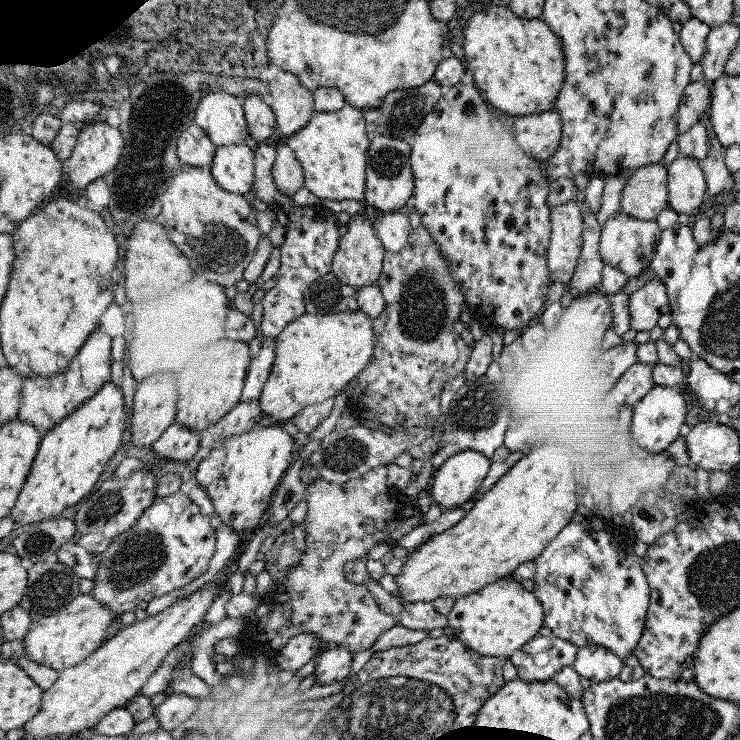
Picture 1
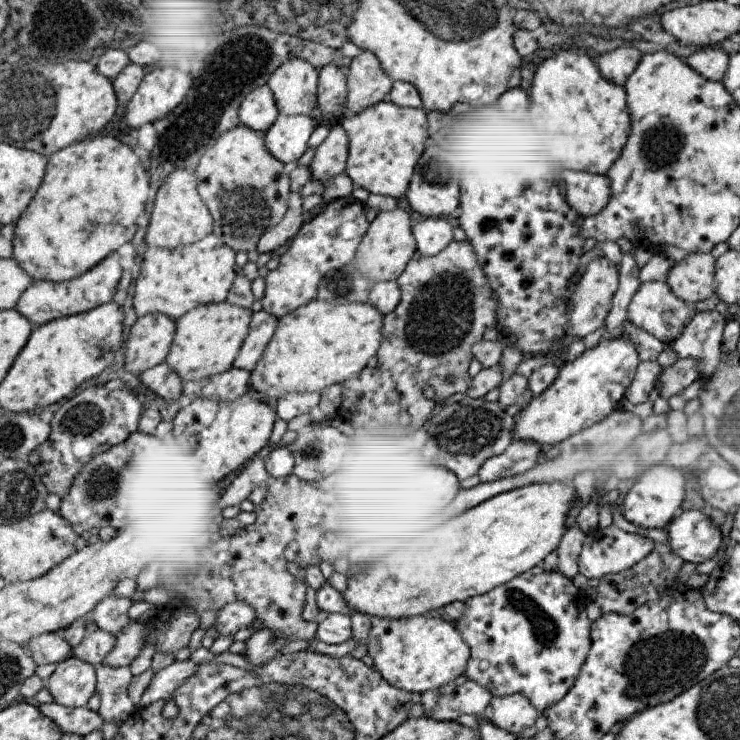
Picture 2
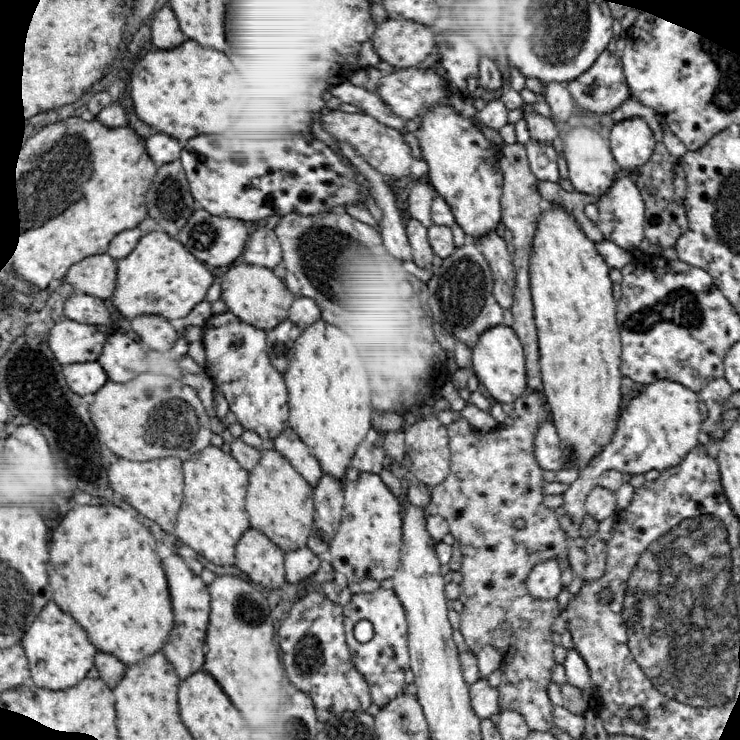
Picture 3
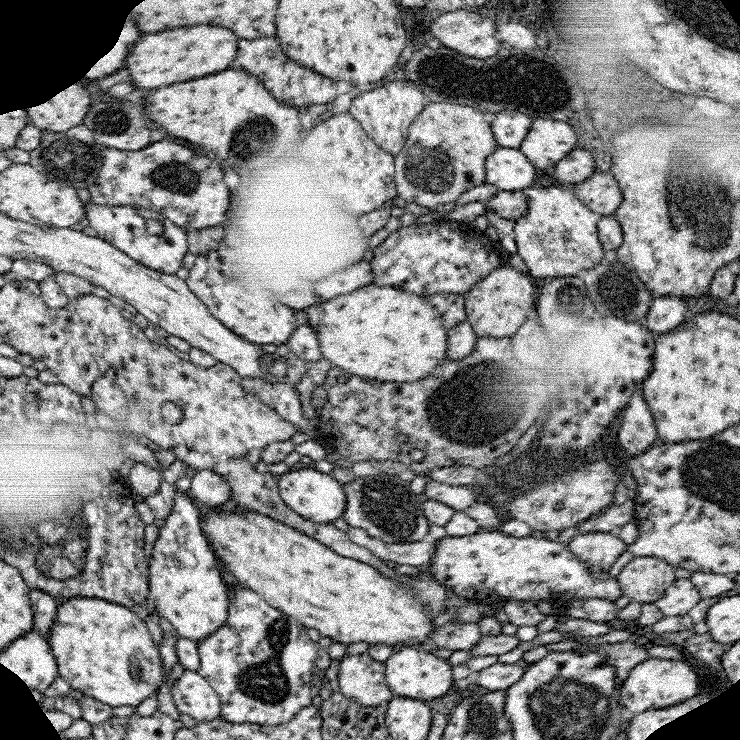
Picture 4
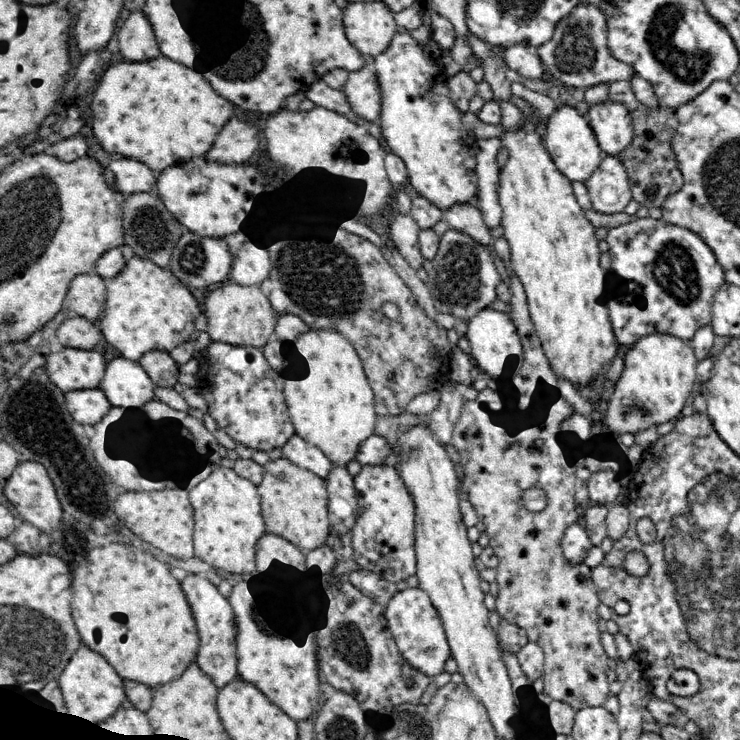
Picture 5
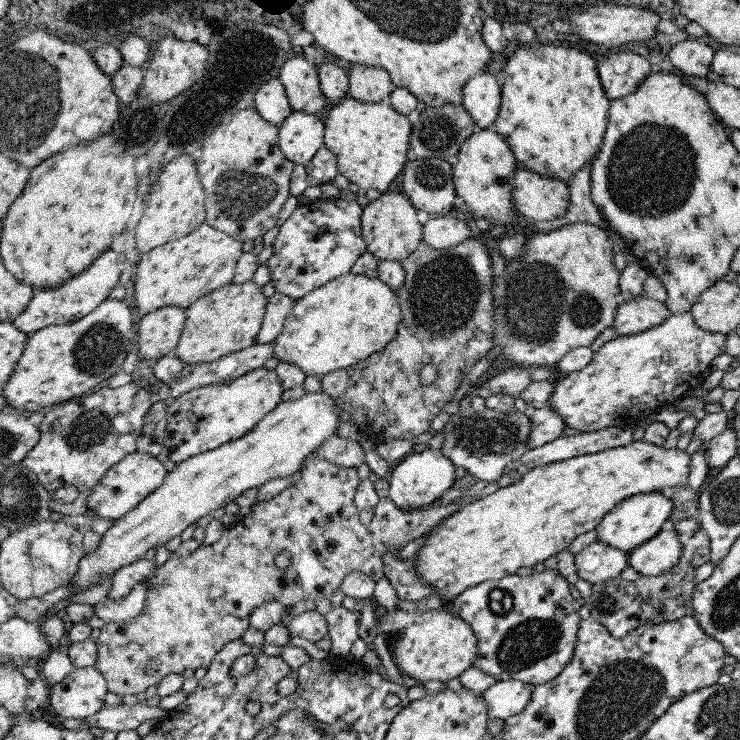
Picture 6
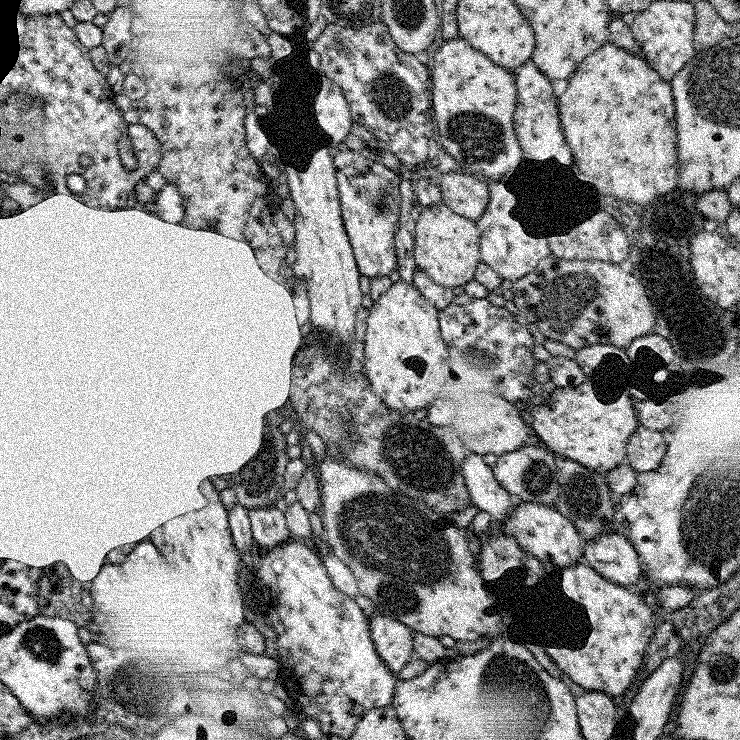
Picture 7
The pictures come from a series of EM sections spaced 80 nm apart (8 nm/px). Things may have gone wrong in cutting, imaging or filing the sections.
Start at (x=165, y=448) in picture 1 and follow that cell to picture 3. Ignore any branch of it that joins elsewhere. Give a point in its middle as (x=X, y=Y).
(x=301, y=562)

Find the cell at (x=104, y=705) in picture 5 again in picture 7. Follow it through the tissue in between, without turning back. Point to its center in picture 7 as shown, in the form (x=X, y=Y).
(x=663, y=31)

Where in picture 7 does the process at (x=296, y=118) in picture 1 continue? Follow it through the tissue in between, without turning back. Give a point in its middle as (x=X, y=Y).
(x=645, y=448)

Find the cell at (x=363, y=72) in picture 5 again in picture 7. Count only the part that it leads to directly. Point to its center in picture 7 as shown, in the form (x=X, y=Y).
(x=394, y=643)

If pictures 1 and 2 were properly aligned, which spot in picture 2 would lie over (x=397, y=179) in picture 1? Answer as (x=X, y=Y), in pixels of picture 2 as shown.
(x=445, y=191)

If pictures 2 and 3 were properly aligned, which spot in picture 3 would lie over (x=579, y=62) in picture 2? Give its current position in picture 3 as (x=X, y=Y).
(x=152, y=70)

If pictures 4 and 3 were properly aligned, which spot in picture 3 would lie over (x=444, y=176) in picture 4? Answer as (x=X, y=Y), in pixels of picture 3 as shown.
(x=168, y=406)

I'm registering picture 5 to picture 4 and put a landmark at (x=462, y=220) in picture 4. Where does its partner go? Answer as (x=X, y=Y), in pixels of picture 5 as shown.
(x=202, y=396)

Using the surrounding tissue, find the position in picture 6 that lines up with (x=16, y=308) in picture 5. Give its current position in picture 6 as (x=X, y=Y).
(x=343, y=20)

